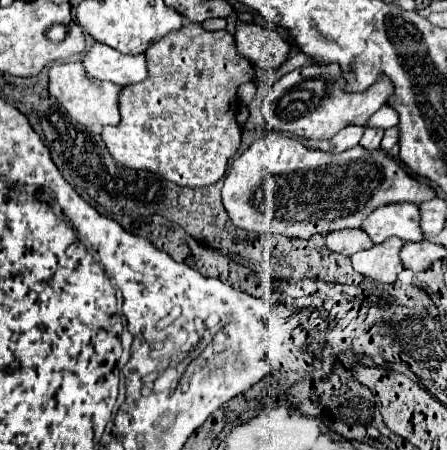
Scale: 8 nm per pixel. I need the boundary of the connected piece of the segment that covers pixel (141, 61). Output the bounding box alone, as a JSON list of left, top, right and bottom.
[83,44,147,86]

